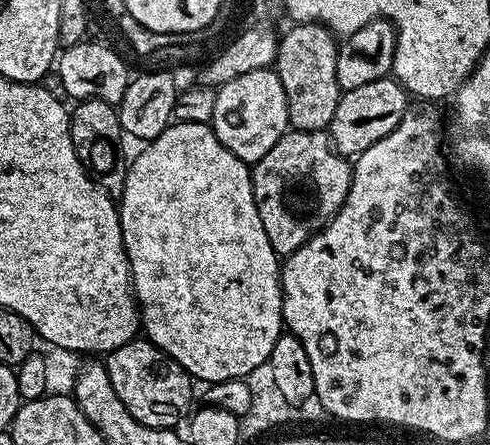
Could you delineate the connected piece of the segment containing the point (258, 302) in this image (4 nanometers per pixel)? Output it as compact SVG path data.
M175 121L167 126L161 135L146 142L135 158L130 158L127 173L124 175L124 191L117 199L119 222L123 232L123 242L127 252L127 262L131 268L131 285L135 289L135 300L141 314L141 329L146 340L153 342L165 355L177 359L181 367L191 374L196 382L214 383L229 379L247 379L254 369L268 364L273 351L273 343L285 331L283 323L283 286L281 284L281 257L273 251L269 243L269 235L265 235L265 227L261 224L261 215L257 211L257 203L251 186L251 169L248 162L237 159L233 151L229 151L217 139L215 130L210 124L195 121Z

